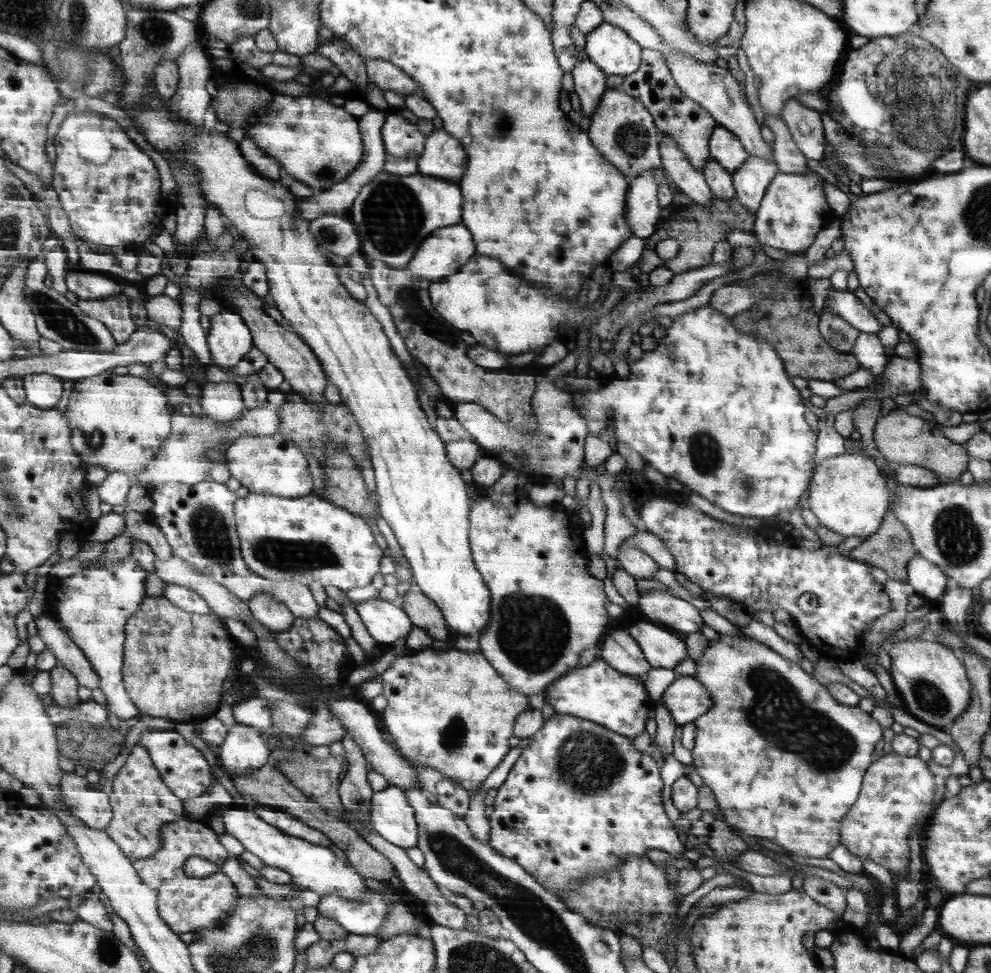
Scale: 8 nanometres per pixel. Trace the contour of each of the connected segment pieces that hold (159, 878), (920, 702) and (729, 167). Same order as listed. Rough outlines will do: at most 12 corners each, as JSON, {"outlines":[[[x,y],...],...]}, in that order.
{"outlines":[[[207,822],[163,828],[157,854],[134,863],[177,934],[218,927],[239,898],[221,871],[190,878],[198,856],[230,854]],[[935,640],[887,643],[903,710],[943,729],[968,709],[966,668]],[[715,124],[708,154],[731,176],[748,158],[740,139]]]}

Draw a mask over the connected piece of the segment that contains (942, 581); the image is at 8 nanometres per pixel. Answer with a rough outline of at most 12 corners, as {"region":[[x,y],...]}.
{"region":[[919,555],[906,581],[926,602],[939,602],[950,584],[940,567]]}

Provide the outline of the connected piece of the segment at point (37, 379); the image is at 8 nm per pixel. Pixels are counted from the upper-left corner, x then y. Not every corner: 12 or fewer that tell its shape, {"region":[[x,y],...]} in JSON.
{"region":[[51,373],[24,376],[28,402],[45,410],[63,396],[63,379]]}

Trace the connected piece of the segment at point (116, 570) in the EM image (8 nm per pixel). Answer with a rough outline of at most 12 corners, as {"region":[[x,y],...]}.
{"region":[[129,555],[48,583],[50,614],[100,676],[109,710],[124,683],[126,626],[147,573]]}

